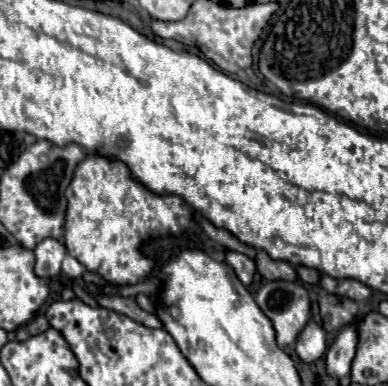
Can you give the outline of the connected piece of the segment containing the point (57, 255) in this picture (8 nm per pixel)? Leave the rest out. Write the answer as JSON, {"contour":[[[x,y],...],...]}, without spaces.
{"contour":[[[48,237],[34,247],[34,255],[36,255],[36,275],[58,277],[62,259],[66,255],[66,247],[58,239]]]}

